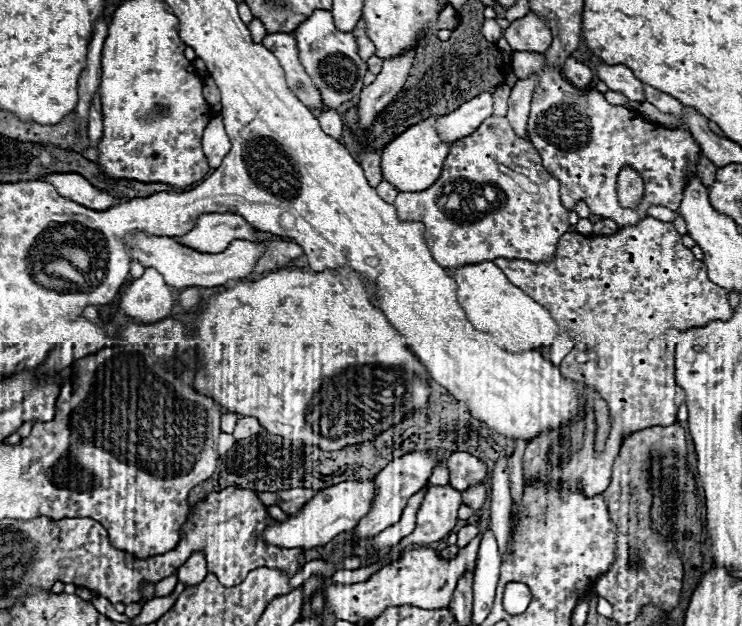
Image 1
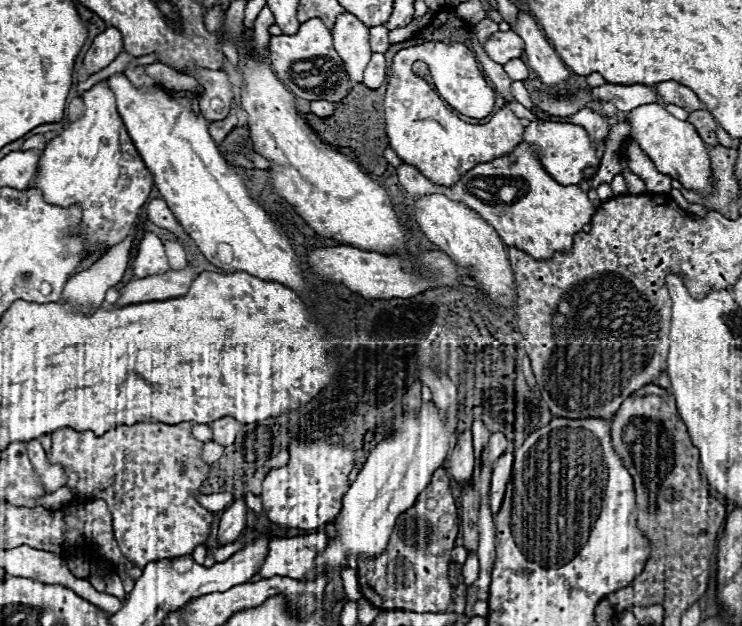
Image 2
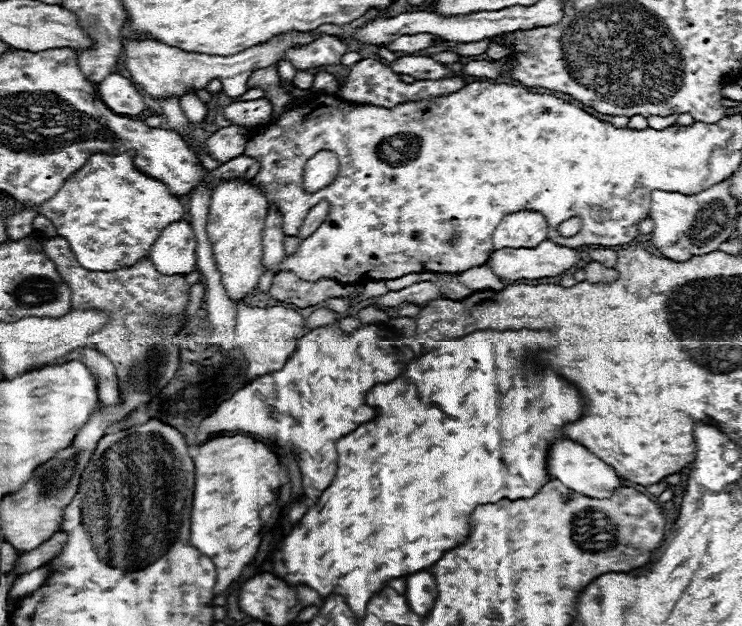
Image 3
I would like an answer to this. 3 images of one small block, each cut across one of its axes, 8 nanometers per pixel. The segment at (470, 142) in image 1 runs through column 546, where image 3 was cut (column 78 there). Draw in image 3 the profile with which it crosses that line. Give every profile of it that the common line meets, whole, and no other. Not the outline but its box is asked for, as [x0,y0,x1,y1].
[38,152,184,272]

